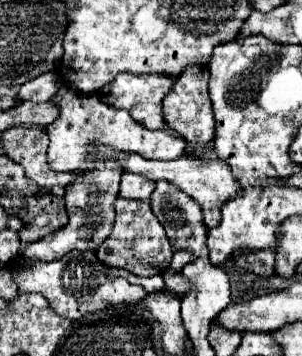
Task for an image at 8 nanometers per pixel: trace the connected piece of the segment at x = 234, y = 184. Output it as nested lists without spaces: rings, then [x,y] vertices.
[[[92,147],[92,149],[96,149],[96,153],[100,157],[116,157],[124,165],[124,171],[128,171],[128,173],[138,173],[138,175],[144,175],[152,181],[166,179],[166,181],[178,185],[184,193],[188,193],[192,199],[196,199],[202,205],[204,223],[208,229],[214,229],[220,223],[222,205],[228,203],[230,199],[236,199],[242,189],[242,187],[238,187],[238,181],[234,179],[234,175],[230,175],[230,165],[222,163],[220,159],[204,161],[204,163],[198,163],[198,161],[186,159],[186,157],[180,157],[174,161],[150,161],[150,159],[140,159],[138,155],[126,155],[126,153],[114,151],[110,147]]]

